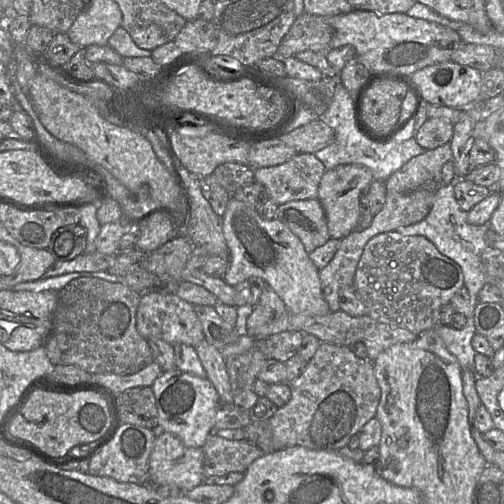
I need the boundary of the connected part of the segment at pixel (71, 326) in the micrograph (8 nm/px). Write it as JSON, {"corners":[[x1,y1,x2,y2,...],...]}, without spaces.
{"corners":[[81,277,58,291,51,331,45,341,47,357,54,366,75,365,90,373,131,375,152,362,148,340,136,328,136,312,141,295,123,281,109,282]]}

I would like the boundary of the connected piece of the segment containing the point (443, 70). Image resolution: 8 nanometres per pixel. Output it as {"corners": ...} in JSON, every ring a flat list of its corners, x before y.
{"corners":[[446,61,416,71,408,77,408,82,430,104,465,109,479,101,483,72,470,66]]}

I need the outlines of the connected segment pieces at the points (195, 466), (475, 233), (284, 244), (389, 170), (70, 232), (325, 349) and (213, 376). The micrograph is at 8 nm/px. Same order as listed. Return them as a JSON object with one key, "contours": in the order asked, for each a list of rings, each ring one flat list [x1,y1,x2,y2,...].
{"contours":[[[164,432,157,436,149,457,149,483,157,487,175,485,182,491,191,490,206,481,203,474,204,455,202,448,185,446,174,434]],[[454,184,440,185,429,214,420,222,409,226,402,226,397,231,405,236,424,236,431,241,438,251,455,261,461,268,464,278,464,286,468,290,471,299,478,301,478,293,487,283,487,277,483,272,481,254,488,247,485,234,489,224,471,225,467,220,468,212,461,209,455,198]],[[232,196,223,216,223,232,230,252,224,281,234,287,251,277,260,277,282,299,292,314,324,316,331,312,321,289,319,270,301,240,277,219,265,220,255,210]],[[341,83,337,84,331,104,322,115,319,115,319,120,331,127,336,134,335,141,331,145,314,153,326,170,338,165,358,164,371,169,374,180,386,181,410,159,427,151,417,143,415,137,400,142,391,140,388,143,378,143,364,136,355,125,353,96]],[[80,224,59,228,51,237,47,250,55,261,70,261,84,253,87,230]],[[321,343,304,372,290,382,291,399,268,420,274,451,292,446,338,451,375,417,381,397,373,362,355,355,349,346]],[[206,339,199,342,195,349,206,371,206,378,216,389,221,404,234,403,226,360,221,350,209,344]]]}

